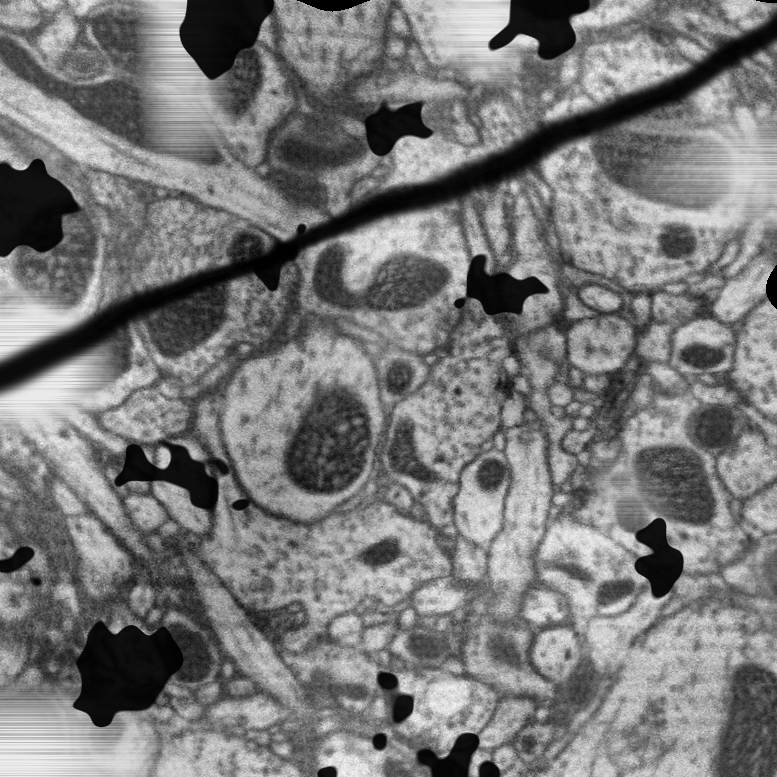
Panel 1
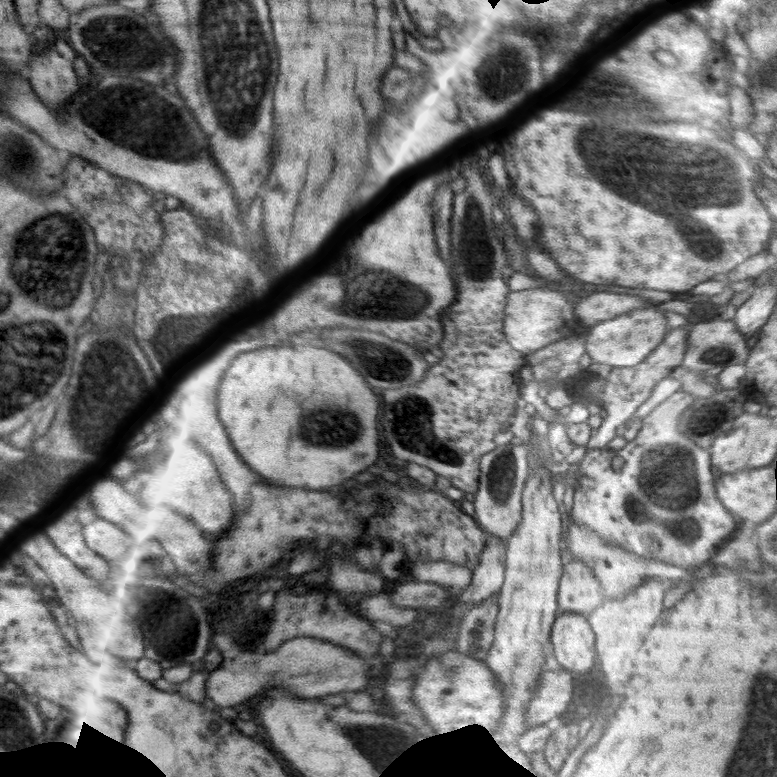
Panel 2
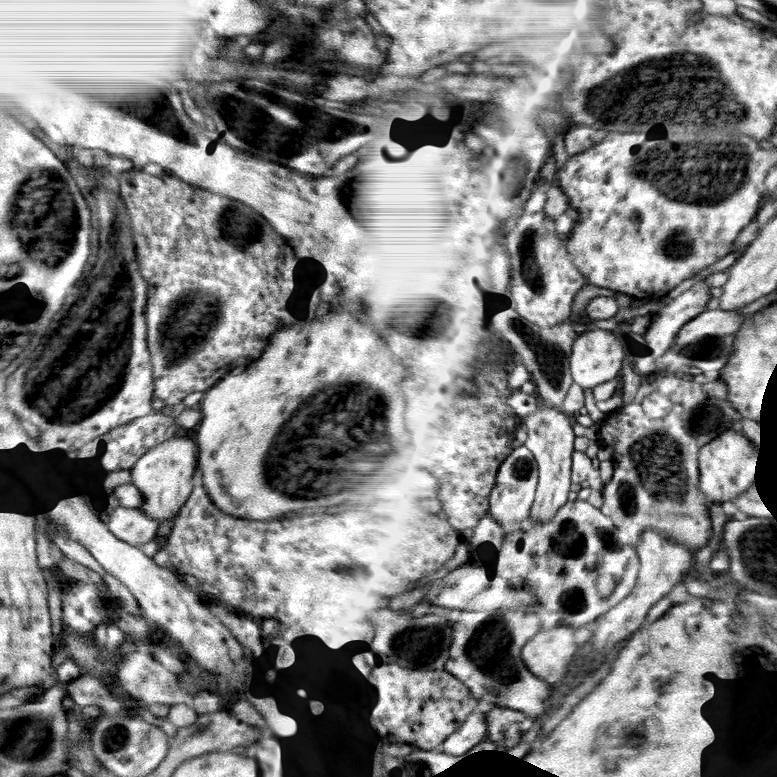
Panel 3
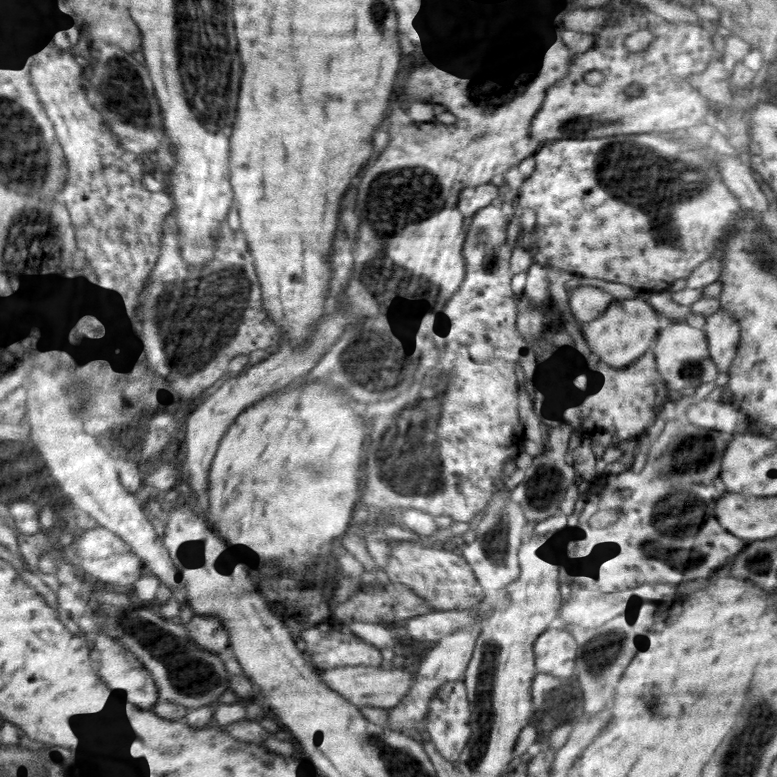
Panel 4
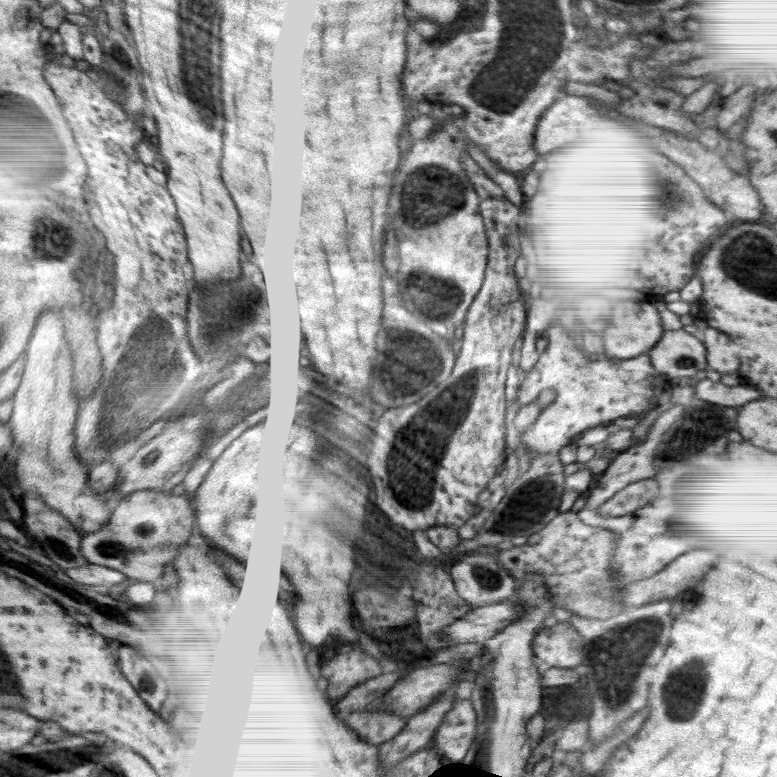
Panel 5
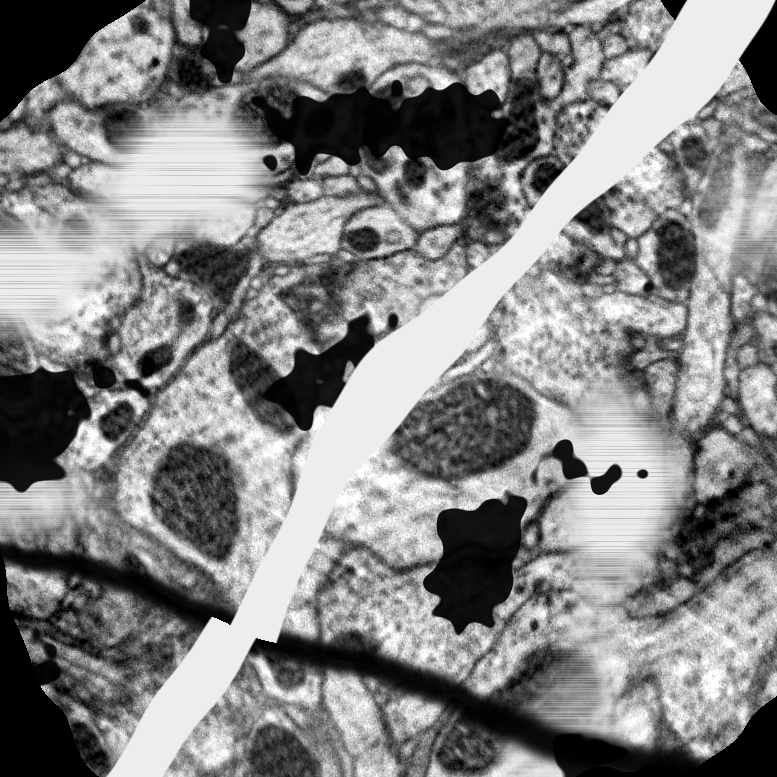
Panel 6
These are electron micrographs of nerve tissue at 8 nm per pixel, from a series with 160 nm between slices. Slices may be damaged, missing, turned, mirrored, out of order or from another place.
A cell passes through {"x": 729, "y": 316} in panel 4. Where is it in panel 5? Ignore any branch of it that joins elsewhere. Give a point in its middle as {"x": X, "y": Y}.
{"x": 724, "y": 352}

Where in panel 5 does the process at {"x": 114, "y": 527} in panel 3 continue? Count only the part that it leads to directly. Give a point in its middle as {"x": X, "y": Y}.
{"x": 92, "y": 575}

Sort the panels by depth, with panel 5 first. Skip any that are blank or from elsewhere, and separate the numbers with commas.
5, 4, 2, 1, 3, 6

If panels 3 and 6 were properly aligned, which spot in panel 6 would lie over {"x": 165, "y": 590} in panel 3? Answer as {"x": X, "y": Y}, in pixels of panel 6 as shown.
{"x": 677, "y": 443}

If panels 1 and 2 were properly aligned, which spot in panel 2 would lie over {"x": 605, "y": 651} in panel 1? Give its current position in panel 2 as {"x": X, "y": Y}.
{"x": 616, "y": 646}

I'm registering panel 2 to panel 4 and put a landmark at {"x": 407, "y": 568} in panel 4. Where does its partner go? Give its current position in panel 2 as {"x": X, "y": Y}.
{"x": 420, "y": 528}

